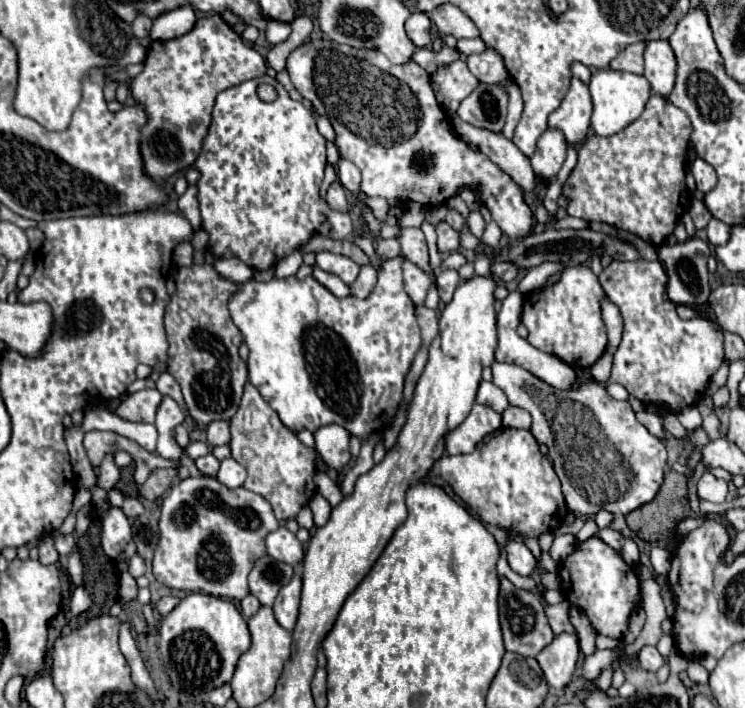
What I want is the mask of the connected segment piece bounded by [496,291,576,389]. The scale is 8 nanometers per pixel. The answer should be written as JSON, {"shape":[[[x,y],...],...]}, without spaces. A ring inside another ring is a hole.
{"shape":[[[512,291],[504,301],[502,301],[502,309],[498,313],[498,349],[496,349],[496,359],[498,361],[506,361],[506,363],[516,363],[524,369],[528,369],[532,375],[540,377],[544,383],[556,387],[556,389],[570,389],[576,381],[576,373],[570,365],[566,365],[564,361],[560,361],[556,355],[544,353],[536,347],[532,347],[526,339],[522,339],[516,333],[516,327],[520,323],[520,313],[522,313],[522,293]]]}

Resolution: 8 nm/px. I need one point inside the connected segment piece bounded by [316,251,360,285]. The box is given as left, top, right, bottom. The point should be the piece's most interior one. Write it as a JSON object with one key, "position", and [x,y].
{"position":[344,267]}

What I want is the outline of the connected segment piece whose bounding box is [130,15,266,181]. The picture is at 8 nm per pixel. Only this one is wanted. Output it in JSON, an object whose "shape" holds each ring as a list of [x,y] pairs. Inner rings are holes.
{"shape":[[[220,15],[198,19],[194,29],[178,39],[152,41],[144,61],[144,71],[136,75],[130,85],[134,99],[142,103],[146,113],[150,115],[146,127],[142,129],[142,141],[140,141],[146,173],[154,177],[156,181],[160,181],[180,169],[194,165],[194,161],[198,159],[202,151],[204,137],[208,135],[208,127],[212,123],[212,107],[214,107],[216,95],[248,79],[262,77],[264,73],[266,73],[264,57],[256,49],[246,47],[242,43],[242,37]]]}

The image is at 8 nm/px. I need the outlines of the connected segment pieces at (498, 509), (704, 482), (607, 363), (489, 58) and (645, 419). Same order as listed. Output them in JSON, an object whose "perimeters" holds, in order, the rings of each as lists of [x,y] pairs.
{"perimeters":[[[[496,429],[494,433],[486,435],[472,453],[468,455],[442,455],[432,471],[436,475],[440,475],[444,481],[448,481],[454,489],[454,493],[466,503],[470,505],[470,509],[484,521],[490,525],[496,525],[500,529],[506,529],[510,533],[518,533],[522,537],[534,537],[538,539],[542,533],[554,531],[556,527],[560,527],[566,519],[566,503],[564,503],[564,495],[560,489],[560,479],[554,473],[552,463],[548,461],[548,457],[544,457],[540,453],[540,447],[534,439],[534,435],[526,429]]],[[[704,473],[698,481],[698,497],[714,503],[722,503],[728,495],[728,483],[724,479],[714,477],[712,473]]],[[[604,353],[604,355],[600,357],[600,361],[596,361],[596,365],[592,365],[592,377],[594,377],[596,381],[606,381],[612,365],[613,356],[610,355],[610,353]]],[[[486,49],[484,53],[468,57],[468,69],[484,83],[500,83],[508,79],[504,59],[496,49]]],[[[640,411],[636,413],[636,419],[656,437],[664,437],[664,427],[662,427],[662,419],[656,415],[656,413],[650,413],[650,411]]]]}

